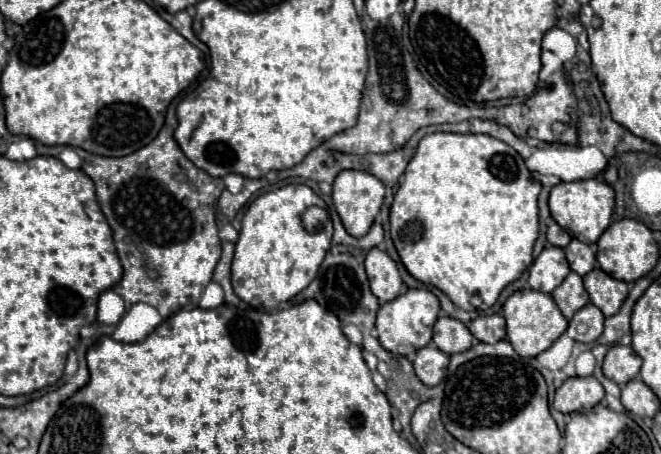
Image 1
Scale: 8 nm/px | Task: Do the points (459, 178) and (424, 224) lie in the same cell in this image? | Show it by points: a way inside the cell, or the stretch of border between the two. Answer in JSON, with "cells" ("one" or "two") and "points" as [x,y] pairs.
{"cells":"one","points":[[447,178],[440,221]]}

